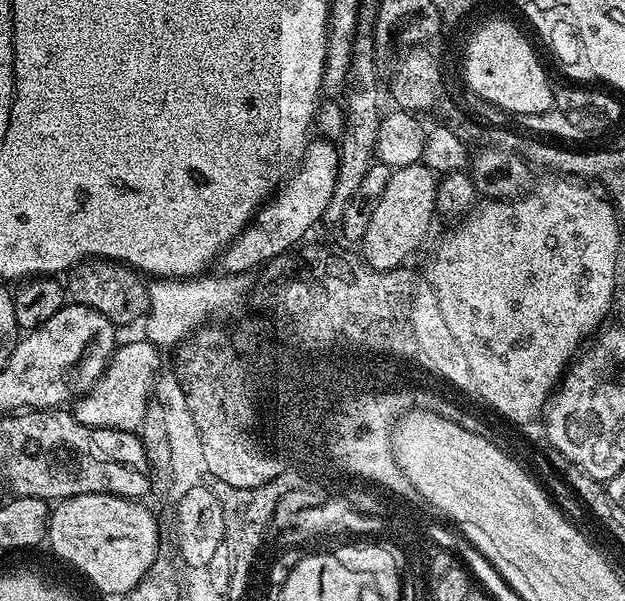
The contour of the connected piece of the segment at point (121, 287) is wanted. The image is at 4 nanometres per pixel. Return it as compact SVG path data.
M113 261L79 263L69 272L64 286L75 303L96 309L119 328L142 321L149 313L149 286L147 280L133 268Z

